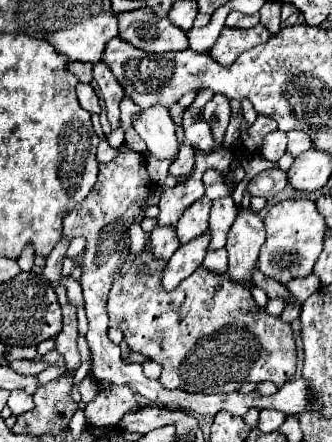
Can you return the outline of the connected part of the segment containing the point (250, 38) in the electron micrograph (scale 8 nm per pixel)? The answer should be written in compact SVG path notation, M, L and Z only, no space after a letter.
M259 23L251 29L231 29L223 27L217 43L211 49L211 57L221 63L223 67L233 65L239 57L239 53L245 53L247 49L253 49L259 43L265 43L271 37L271 33Z

